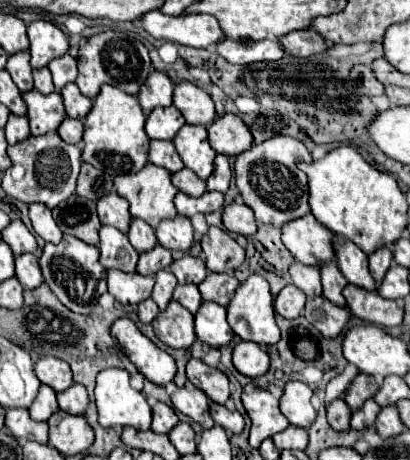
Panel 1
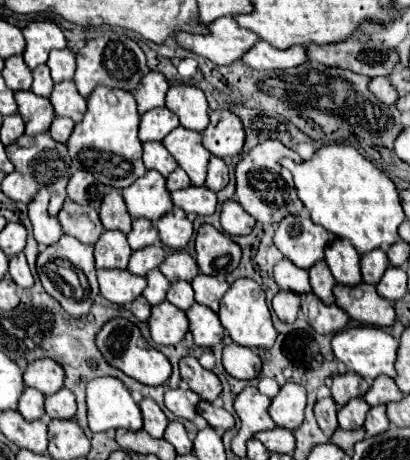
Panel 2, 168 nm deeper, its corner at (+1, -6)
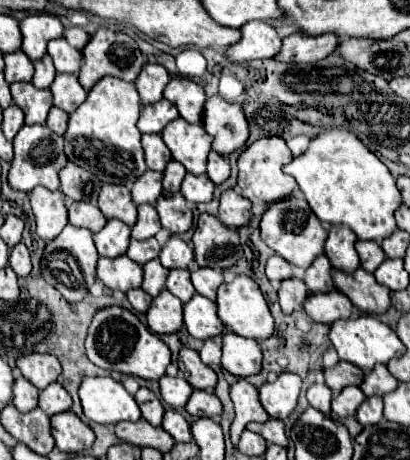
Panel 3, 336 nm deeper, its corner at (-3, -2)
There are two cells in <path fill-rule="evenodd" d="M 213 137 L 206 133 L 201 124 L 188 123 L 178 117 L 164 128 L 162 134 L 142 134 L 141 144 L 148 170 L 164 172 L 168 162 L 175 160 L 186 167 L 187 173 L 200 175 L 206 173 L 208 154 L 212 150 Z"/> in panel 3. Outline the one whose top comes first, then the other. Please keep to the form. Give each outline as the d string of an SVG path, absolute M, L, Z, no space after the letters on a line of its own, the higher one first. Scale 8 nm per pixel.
M178 117L164 128L161 134L173 160L182 163L187 173L206 173L208 154L212 150L213 137L201 124L188 123Z
M142 134L141 144L148 170L164 172L173 157L167 145L164 144L161 134Z

